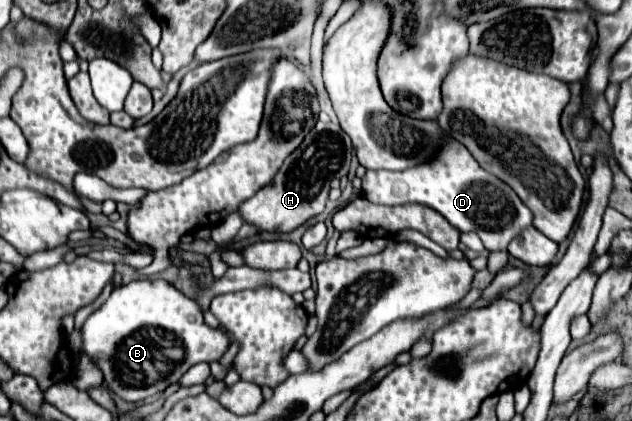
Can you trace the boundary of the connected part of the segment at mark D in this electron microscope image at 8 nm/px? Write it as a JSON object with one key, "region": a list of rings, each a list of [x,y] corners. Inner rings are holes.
{"region":[[[446,134],[450,142],[442,146],[442,150],[436,154],[434,160],[414,166],[410,170],[402,172],[390,172],[390,170],[368,170],[362,178],[362,196],[374,204],[384,204],[384,206],[396,206],[396,204],[408,204],[408,202],[418,202],[424,206],[430,206],[438,210],[452,226],[456,226],[460,232],[478,232],[480,240],[484,242],[486,250],[506,250],[508,242],[520,234],[526,226],[532,224],[532,214],[530,210],[522,204],[522,200],[516,196],[512,188],[508,188],[500,178],[494,174],[486,172],[484,168],[478,166],[474,156],[466,150],[466,146],[458,144],[450,134]]]}

